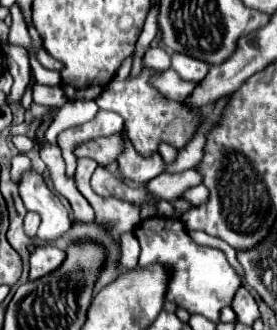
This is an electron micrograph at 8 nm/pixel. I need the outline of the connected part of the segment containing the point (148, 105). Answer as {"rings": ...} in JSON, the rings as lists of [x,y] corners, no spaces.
{"rings":[[[143,69],[137,79],[111,81],[103,89],[101,97],[97,97],[95,101],[99,109],[115,111],[125,119],[125,131],[133,141],[133,147],[141,155],[149,155],[157,151],[159,141],[165,141],[175,149],[183,149],[183,145],[191,139],[193,131],[199,125],[199,115],[197,115],[199,111],[191,111],[183,103],[175,103],[175,101],[169,101],[167,97],[161,97],[161,93],[157,93],[157,89],[149,85],[149,75],[153,75],[153,71]]]}

